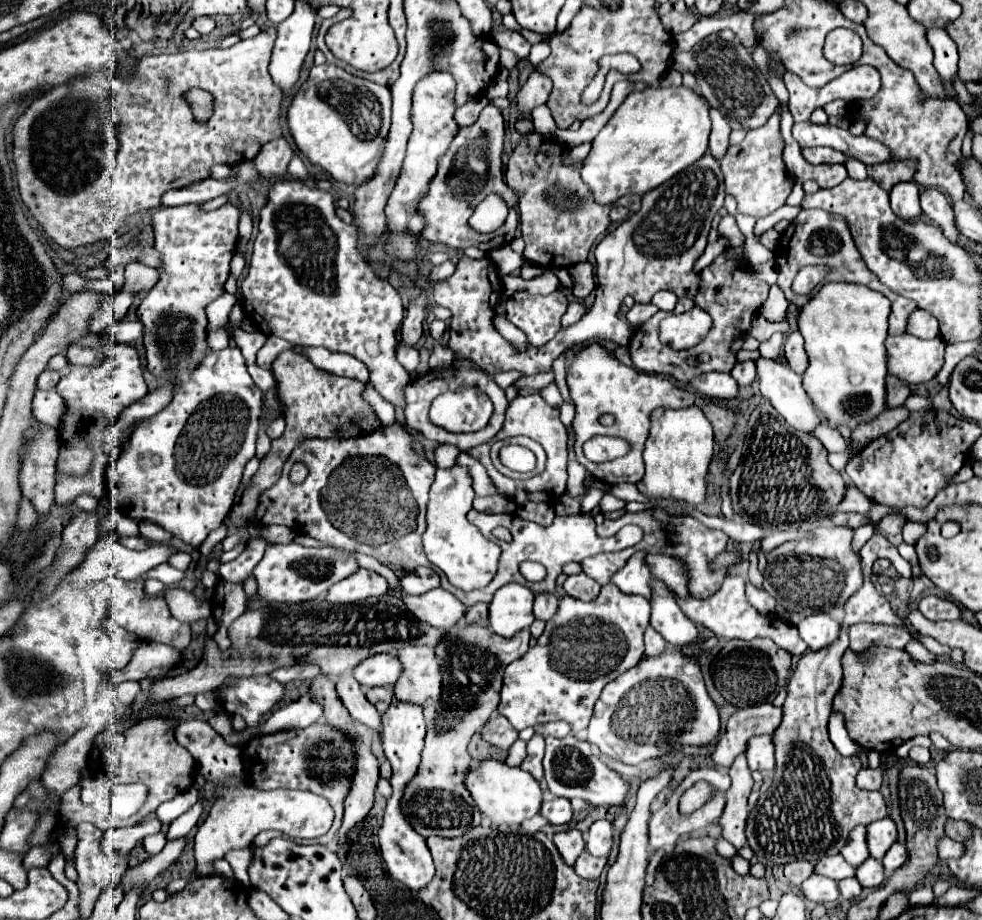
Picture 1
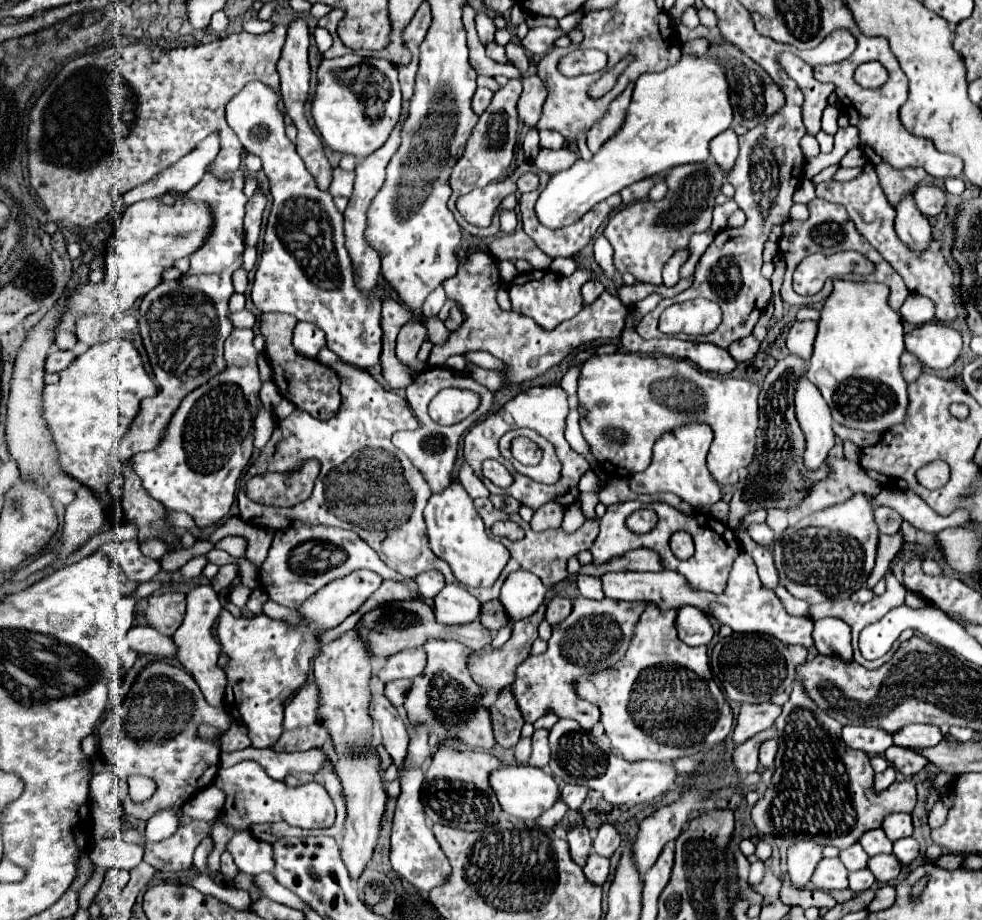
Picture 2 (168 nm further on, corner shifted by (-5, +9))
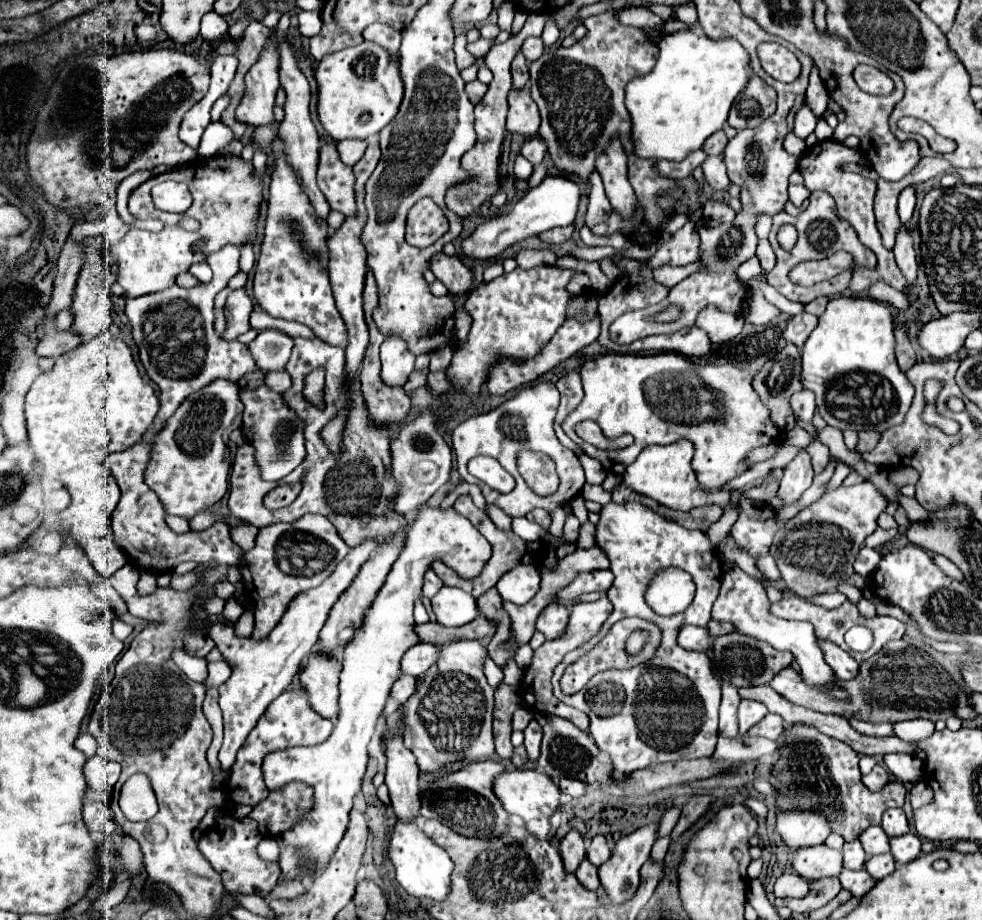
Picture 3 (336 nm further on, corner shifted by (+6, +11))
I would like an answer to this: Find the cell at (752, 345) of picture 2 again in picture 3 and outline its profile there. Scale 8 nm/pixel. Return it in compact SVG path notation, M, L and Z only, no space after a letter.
M706 306L700 310L696 318L696 326L702 328L712 342L722 344L736 338L742 332L744 318L738 314L728 314L718 310L716 306Z

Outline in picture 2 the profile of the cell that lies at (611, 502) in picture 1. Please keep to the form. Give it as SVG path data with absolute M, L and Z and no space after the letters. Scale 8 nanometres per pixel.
M705 422L685 424L675 428L675 432L665 432L653 446L653 460L645 472L633 474L629 488L635 494L655 494L655 492L673 492L691 506L709 506L721 500L717 482L711 478L707 468L707 452L713 442L713 430Z

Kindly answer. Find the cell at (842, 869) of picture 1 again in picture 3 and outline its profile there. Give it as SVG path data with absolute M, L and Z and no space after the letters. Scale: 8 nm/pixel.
M860 840L846 842L842 848L842 854L844 854L844 868L848 868L848 870L862 870L864 868L866 858L864 858L864 848L862 848Z

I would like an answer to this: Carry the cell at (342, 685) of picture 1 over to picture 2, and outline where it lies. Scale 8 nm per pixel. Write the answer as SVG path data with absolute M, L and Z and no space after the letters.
M373 694L369 702L369 716L375 720L375 724L381 730L385 750L391 754L393 762L401 766L403 758L407 756L405 752L407 752L409 736L395 706L383 694Z

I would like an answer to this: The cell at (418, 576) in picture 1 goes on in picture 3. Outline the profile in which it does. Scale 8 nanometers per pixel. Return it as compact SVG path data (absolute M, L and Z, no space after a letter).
M428 570L426 576L424 576L424 588L422 588L422 594L426 598L432 598L438 594L438 590L444 586L444 582L434 574L434 570Z

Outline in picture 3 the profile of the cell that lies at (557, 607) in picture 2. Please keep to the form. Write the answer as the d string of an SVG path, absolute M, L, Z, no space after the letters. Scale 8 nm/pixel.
M550 604L538 616L536 630L540 630L546 636L546 640L556 640L566 632L568 618L570 618L570 610L566 606Z

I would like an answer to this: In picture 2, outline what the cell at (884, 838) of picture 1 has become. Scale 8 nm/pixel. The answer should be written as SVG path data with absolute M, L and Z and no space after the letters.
M891 814L883 820L883 830L891 842L911 836L913 834L913 824L911 824L911 814Z

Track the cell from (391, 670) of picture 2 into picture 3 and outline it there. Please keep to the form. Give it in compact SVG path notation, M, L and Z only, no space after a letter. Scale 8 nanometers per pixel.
M420 642L420 644L412 646L412 650L408 650L408 654L404 654L402 674L420 676L428 668L432 668L438 662L438 658L440 658L440 646L430 644L430 642Z

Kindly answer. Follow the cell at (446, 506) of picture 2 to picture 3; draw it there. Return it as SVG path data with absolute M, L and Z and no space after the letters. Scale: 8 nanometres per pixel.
M428 504L420 508L414 524L408 530L402 554L394 562L384 586L378 590L374 602L366 610L362 626L358 626L352 640L344 648L344 668L340 674L340 716L334 724L334 732L322 744L278 750L268 754L264 760L262 770L270 792L282 790L292 780L300 780L314 790L312 810L276 838L280 846L278 882L304 882L312 874L324 872L348 828L348 814L352 810L354 796L362 788L362 778L368 764L366 746L374 734L376 720L386 706L392 684L402 674L400 660L404 652L420 642L414 630L416 622L412 610L414 602L422 598L424 572L434 560L442 560L462 578L472 580L482 572L488 554L488 540L472 526L468 518L460 516L452 508L432 510Z

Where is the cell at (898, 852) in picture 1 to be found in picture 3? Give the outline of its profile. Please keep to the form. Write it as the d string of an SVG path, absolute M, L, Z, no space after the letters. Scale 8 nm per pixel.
M904 834L904 836L896 836L890 840L892 844L892 856L896 858L896 862L912 862L914 858L920 856L922 852L922 842L916 834Z

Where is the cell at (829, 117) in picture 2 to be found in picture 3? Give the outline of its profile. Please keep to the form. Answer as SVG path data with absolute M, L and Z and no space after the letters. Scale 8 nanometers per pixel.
M826 140L826 142L818 142L810 148L804 150L804 154L800 156L800 162L798 162L798 170L800 174L804 176L804 186L814 192L814 190L824 190L828 192L834 200L836 200L836 206L838 206L838 214L840 218L844 218L846 222L852 224L852 228L856 230L860 242L870 248L876 258L878 258L878 264L874 270L868 270L866 272L860 272L856 274L856 292L864 292L870 284L882 280L886 284L890 284L892 288L896 290L910 290L904 276L900 274L900 268L896 266L894 262L894 254L890 250L886 250L882 246L882 240L880 240L880 232L876 228L876 218L874 218L874 194L876 194L876 182L870 180L870 178L864 178L860 174L854 174L854 172L848 172L844 170L844 164L846 162L852 162L854 158L858 158L858 152L846 148L842 142L836 142L836 140Z

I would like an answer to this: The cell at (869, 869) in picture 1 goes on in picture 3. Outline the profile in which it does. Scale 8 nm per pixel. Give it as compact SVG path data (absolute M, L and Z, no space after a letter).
M884 854L884 856L870 856L866 860L866 872L872 874L872 878L882 880L886 876L890 876L896 868L896 860L892 858L892 854Z

